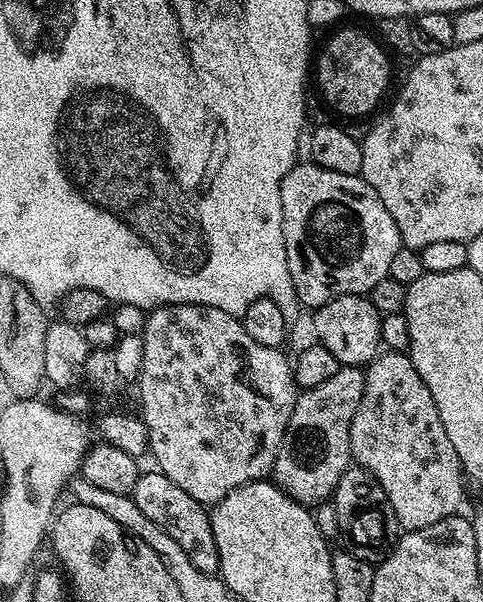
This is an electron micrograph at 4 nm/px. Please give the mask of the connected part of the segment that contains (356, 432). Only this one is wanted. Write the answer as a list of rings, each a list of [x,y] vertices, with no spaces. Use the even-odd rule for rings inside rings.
[[[381,352],[368,363],[364,370],[362,400],[358,404],[358,412],[354,412],[350,424],[350,448],[355,465],[361,466],[364,470],[369,470],[386,492],[386,496],[394,508],[394,516],[399,520],[405,531],[430,528],[430,524],[438,524],[438,520],[453,517],[459,511],[456,509],[459,508],[460,501],[464,498],[464,486],[466,487],[464,467],[460,465],[458,452],[454,452],[454,444],[450,444],[450,436],[446,436],[446,428],[442,428],[442,416],[438,412],[438,404],[434,404],[434,396],[430,396],[430,388],[426,388],[422,376],[418,376],[418,368],[414,368],[414,364],[407,353]]]

